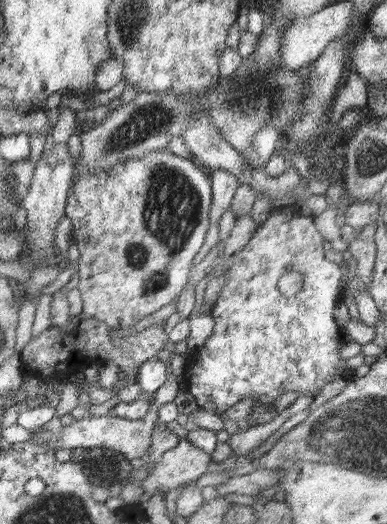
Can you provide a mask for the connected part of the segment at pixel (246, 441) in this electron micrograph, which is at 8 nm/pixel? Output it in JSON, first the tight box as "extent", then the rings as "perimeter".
{"extent":[228,412,288,458],"perimeter":[[[286,412],[277,415],[276,419],[273,419],[270,423],[264,425],[257,425],[256,427],[249,427],[246,431],[239,431],[230,436],[228,444],[235,453],[235,457],[242,458],[243,456],[252,453],[253,449],[262,447],[262,443],[272,437],[284,423],[288,421]]]}

